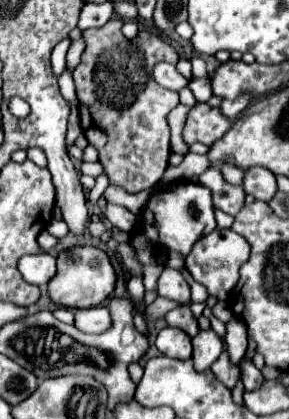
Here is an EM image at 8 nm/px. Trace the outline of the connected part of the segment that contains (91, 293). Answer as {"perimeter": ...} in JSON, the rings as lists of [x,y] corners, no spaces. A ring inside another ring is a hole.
{"perimeter":[[[74,247],[58,255],[58,273],[48,283],[50,299],[60,307],[90,309],[110,297],[116,285],[116,273],[104,251],[96,247]]]}

